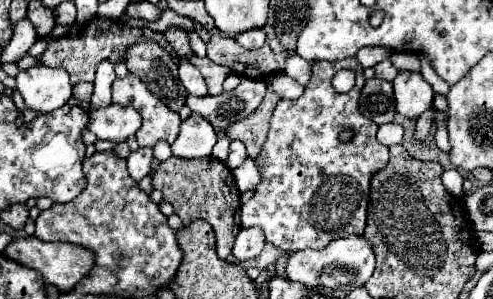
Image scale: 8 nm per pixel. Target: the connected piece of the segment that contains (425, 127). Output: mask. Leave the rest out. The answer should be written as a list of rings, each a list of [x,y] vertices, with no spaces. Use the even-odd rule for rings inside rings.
[[[430,107],[430,111],[422,113],[422,115],[416,119],[416,133],[414,133],[414,139],[416,139],[416,141],[424,141],[424,139],[426,139],[430,127],[434,125],[434,117],[436,117],[436,111],[434,111],[434,107]]]

